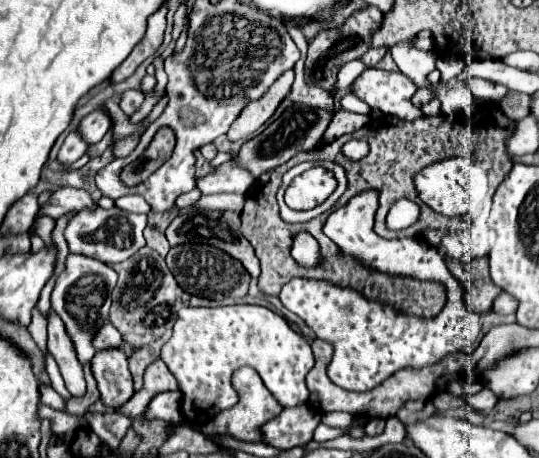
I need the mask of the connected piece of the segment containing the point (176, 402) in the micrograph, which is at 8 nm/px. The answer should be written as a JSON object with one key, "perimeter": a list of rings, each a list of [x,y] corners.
{"perimeter":[[[161,392],[157,394],[155,400],[151,400],[147,412],[145,412],[147,420],[153,418],[161,418],[167,420],[171,424],[181,422],[183,414],[181,414],[181,392]]]}

